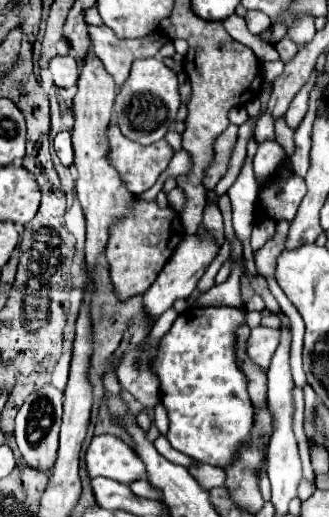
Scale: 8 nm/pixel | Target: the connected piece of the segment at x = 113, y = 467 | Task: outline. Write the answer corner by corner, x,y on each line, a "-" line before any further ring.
111,434
95,436
85,452
89,478
105,476
123,484
145,478
145,466
135,456
133,448

